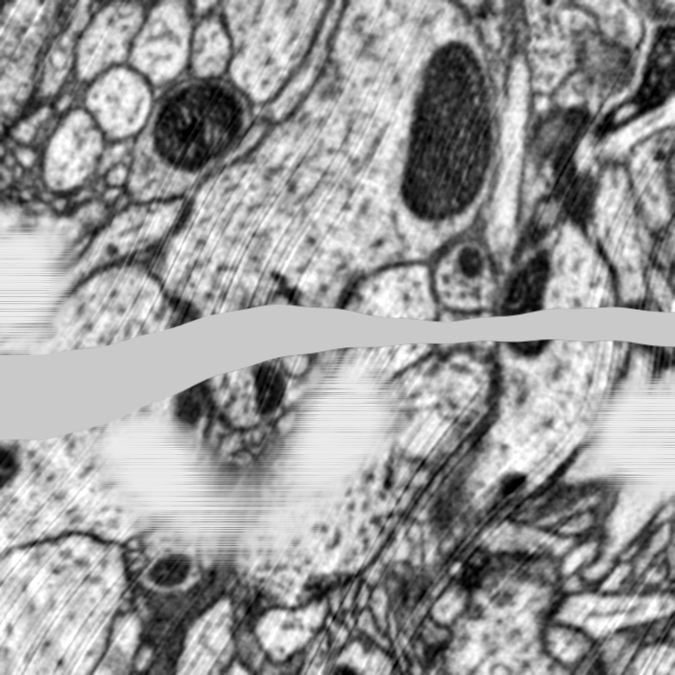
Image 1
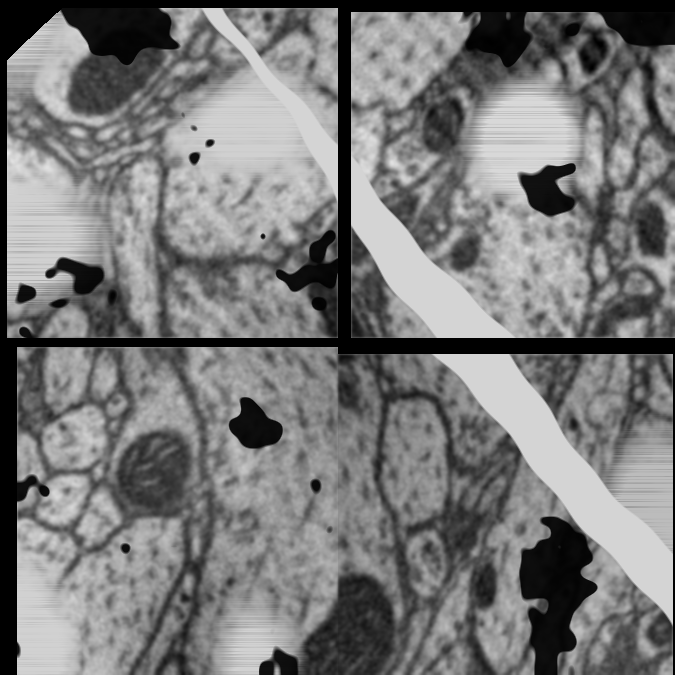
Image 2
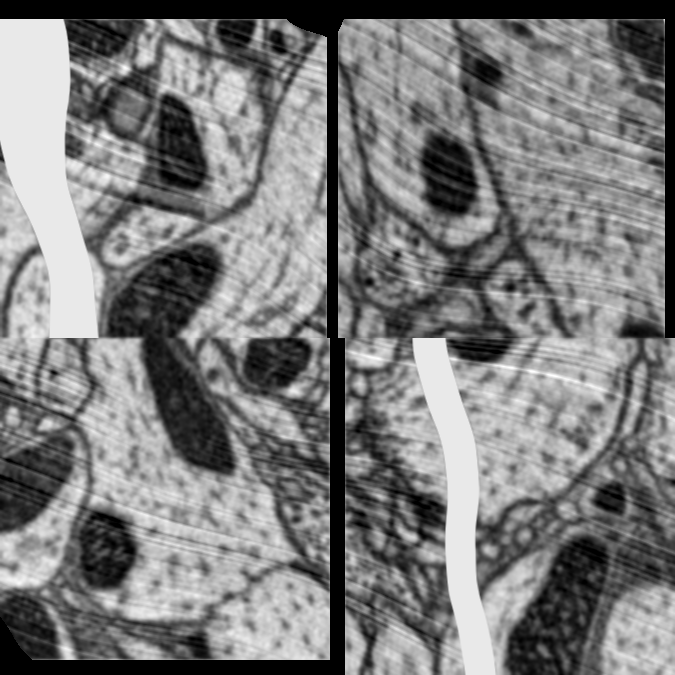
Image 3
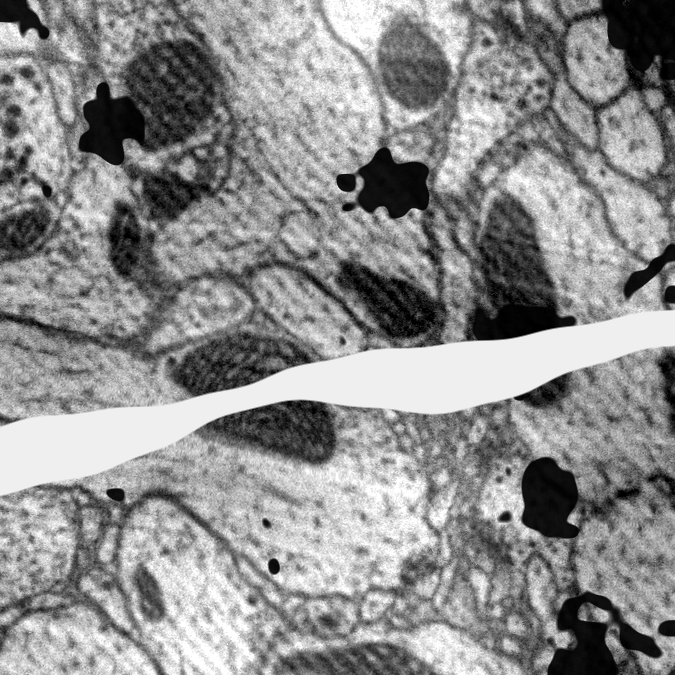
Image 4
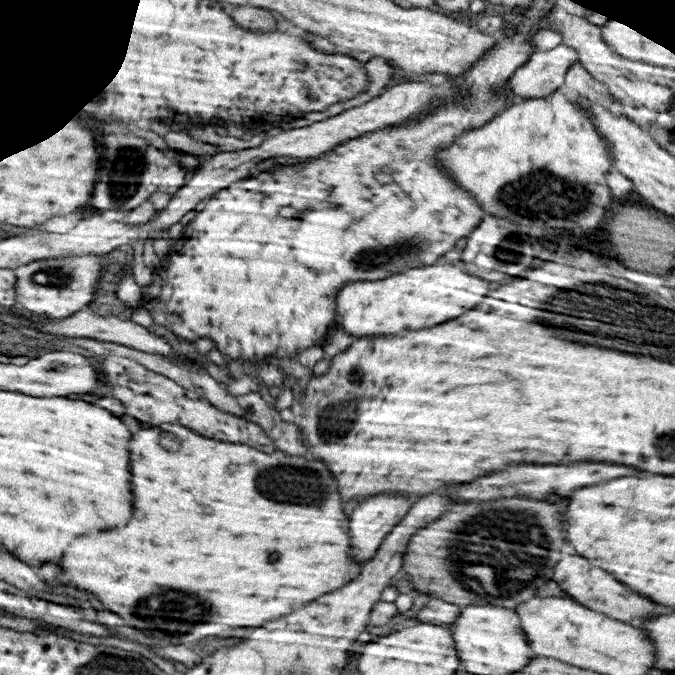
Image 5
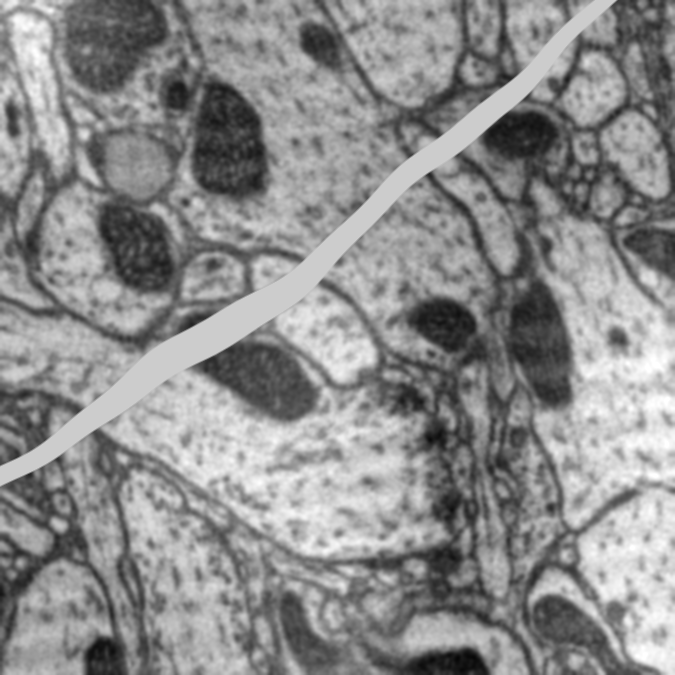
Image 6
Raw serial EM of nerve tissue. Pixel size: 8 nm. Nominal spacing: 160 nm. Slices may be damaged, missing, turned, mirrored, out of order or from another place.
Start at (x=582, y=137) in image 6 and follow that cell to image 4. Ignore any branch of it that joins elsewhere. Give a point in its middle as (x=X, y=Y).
(x=574, y=115)

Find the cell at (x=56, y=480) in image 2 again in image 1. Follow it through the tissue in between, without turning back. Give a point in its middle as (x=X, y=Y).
(x=161, y=52)

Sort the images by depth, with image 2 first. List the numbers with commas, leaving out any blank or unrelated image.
2, 1, 5, 6, 3, 4

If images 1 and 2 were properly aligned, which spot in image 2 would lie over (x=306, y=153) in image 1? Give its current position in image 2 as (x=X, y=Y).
(x=261, y=536)

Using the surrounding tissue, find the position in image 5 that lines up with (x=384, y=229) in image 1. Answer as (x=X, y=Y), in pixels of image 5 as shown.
(x=471, y=341)

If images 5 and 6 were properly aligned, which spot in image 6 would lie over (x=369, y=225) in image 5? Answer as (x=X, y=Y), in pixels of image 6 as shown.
(x=271, y=425)

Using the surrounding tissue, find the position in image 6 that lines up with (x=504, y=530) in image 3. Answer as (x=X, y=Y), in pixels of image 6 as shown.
(x=411, y=553)

